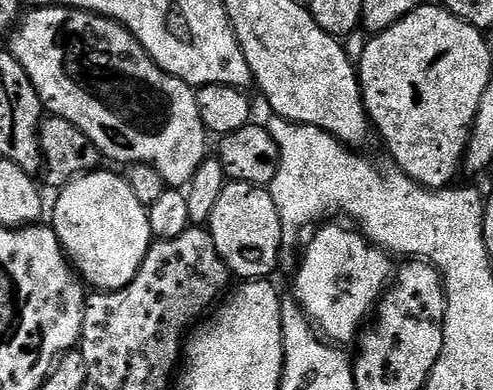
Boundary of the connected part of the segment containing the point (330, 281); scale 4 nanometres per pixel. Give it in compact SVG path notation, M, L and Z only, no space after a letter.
M320 225L314 231L316 234L299 262L293 297L326 341L332 344L354 343L393 281L393 258L350 225L327 225Z

